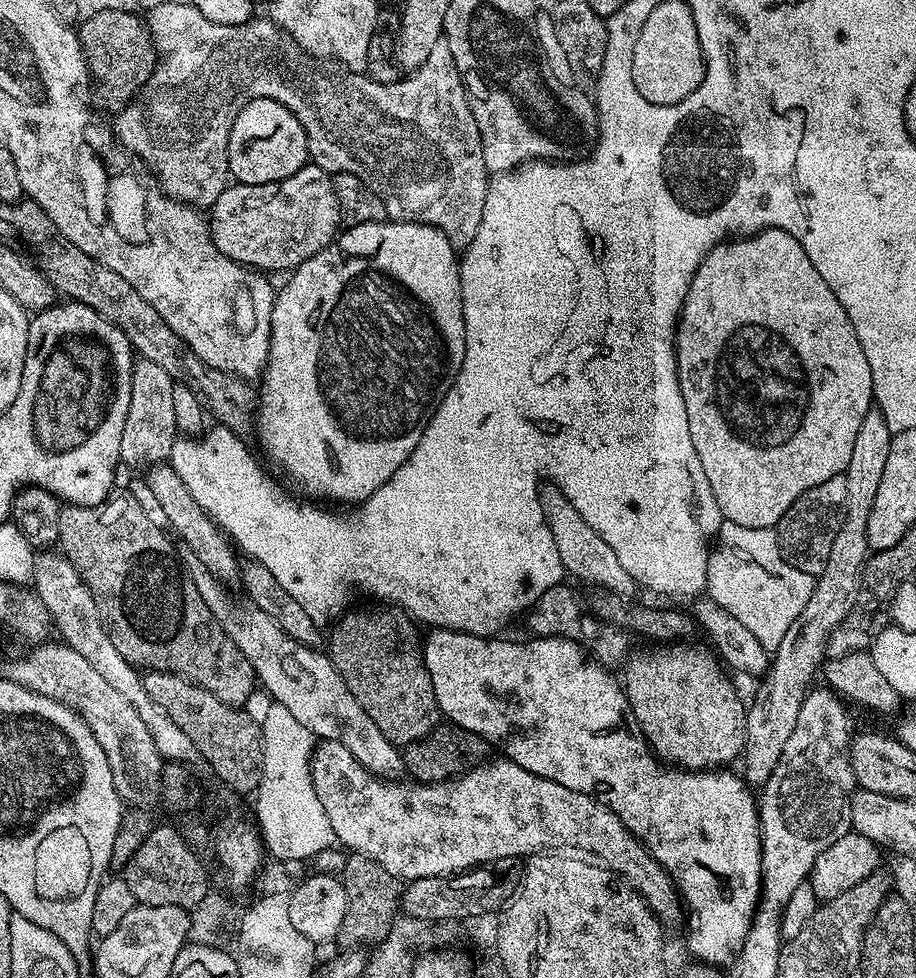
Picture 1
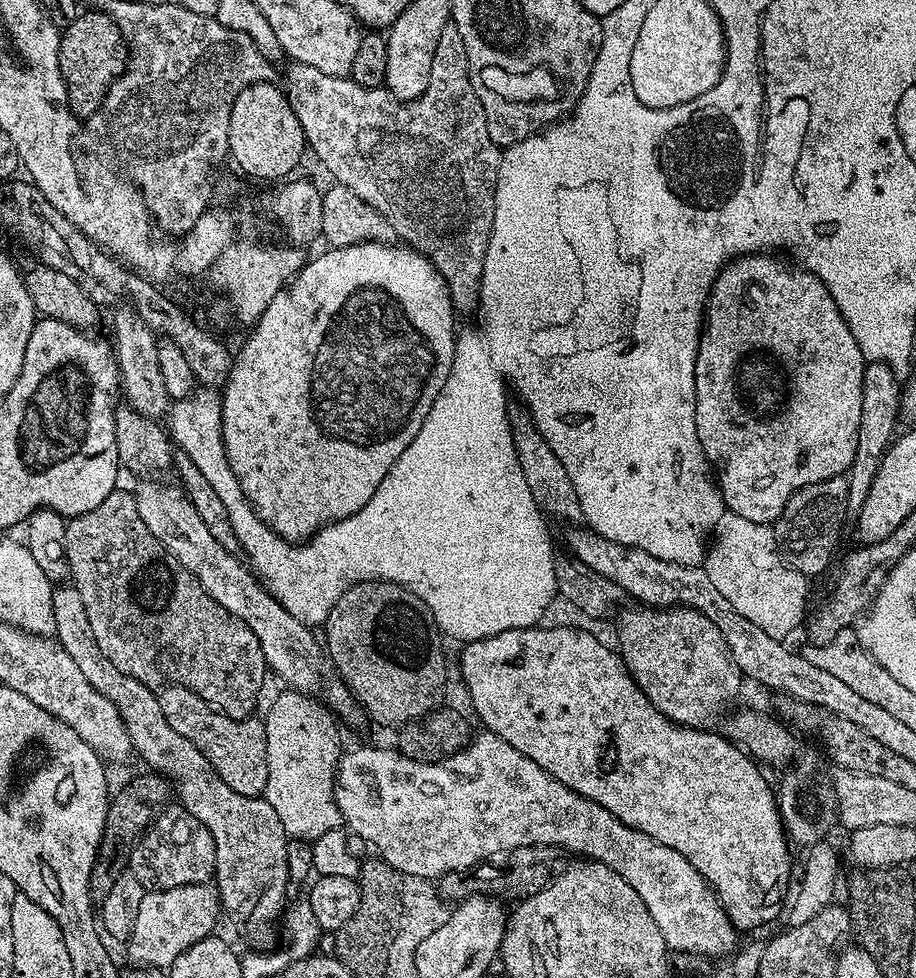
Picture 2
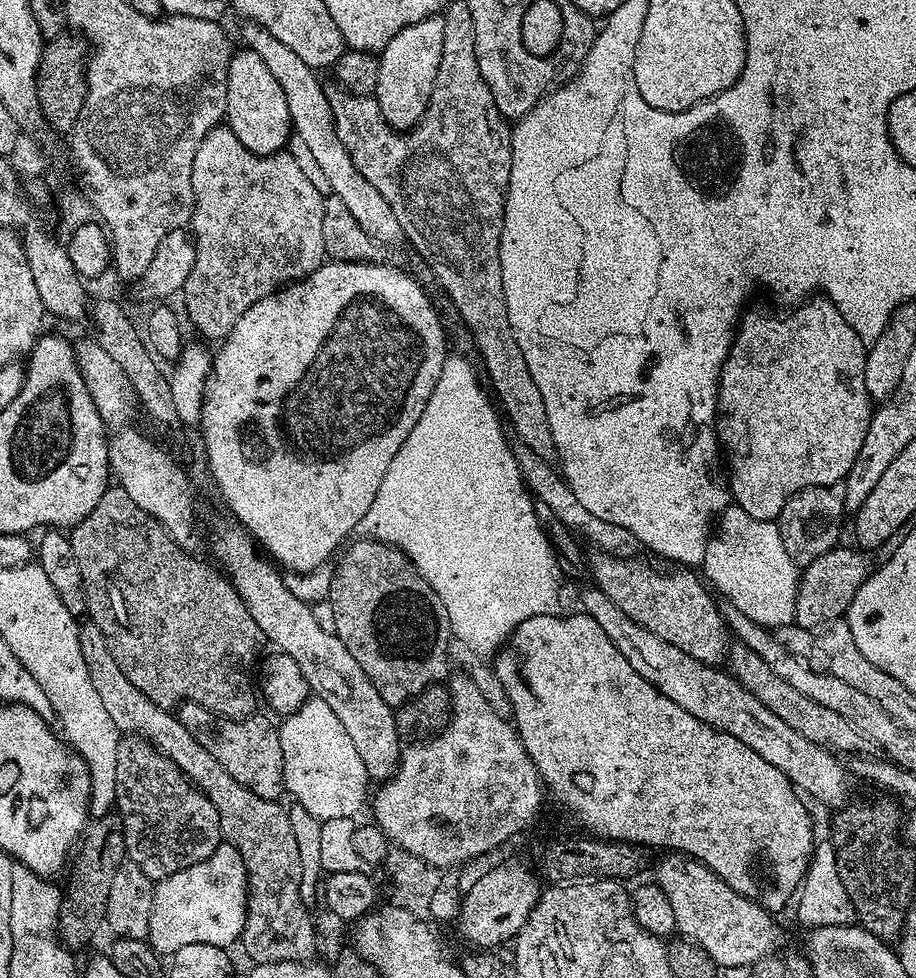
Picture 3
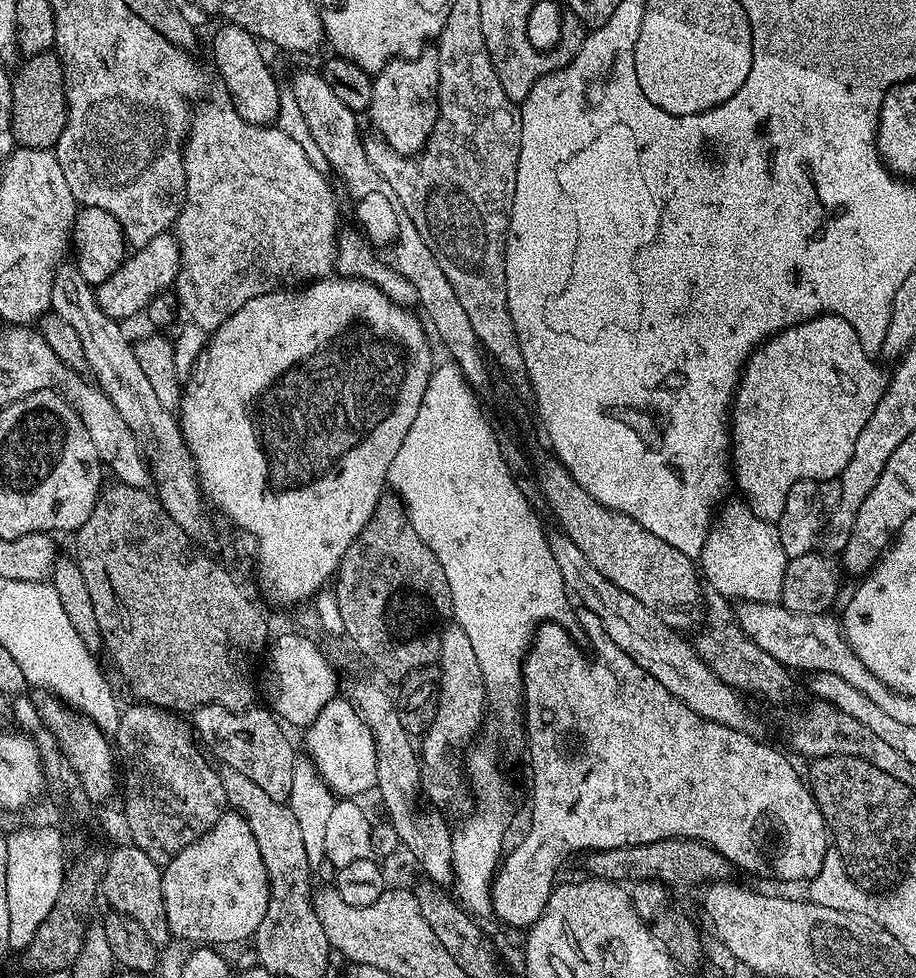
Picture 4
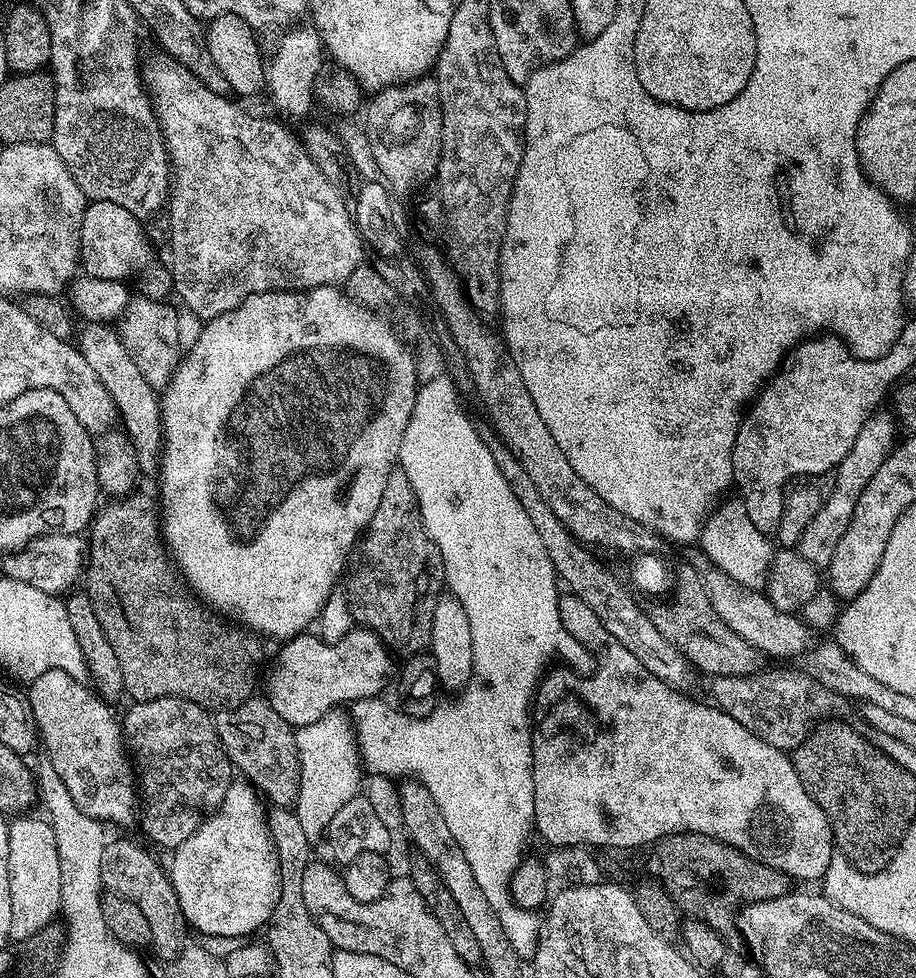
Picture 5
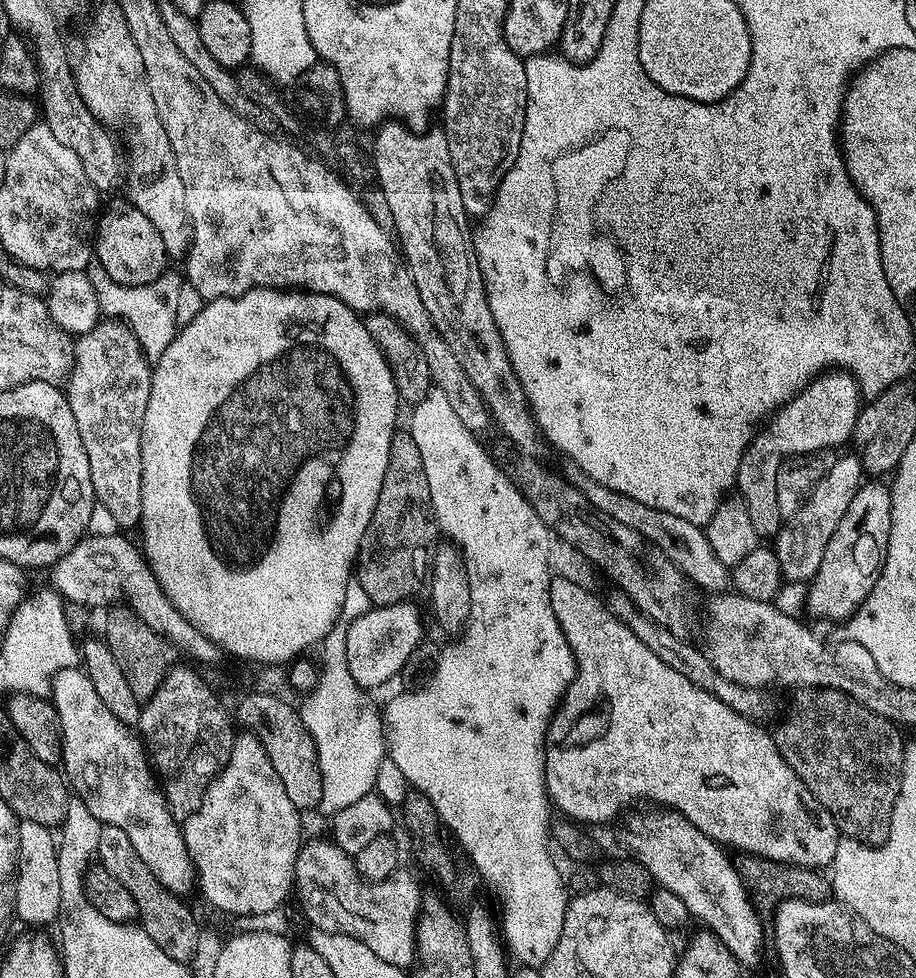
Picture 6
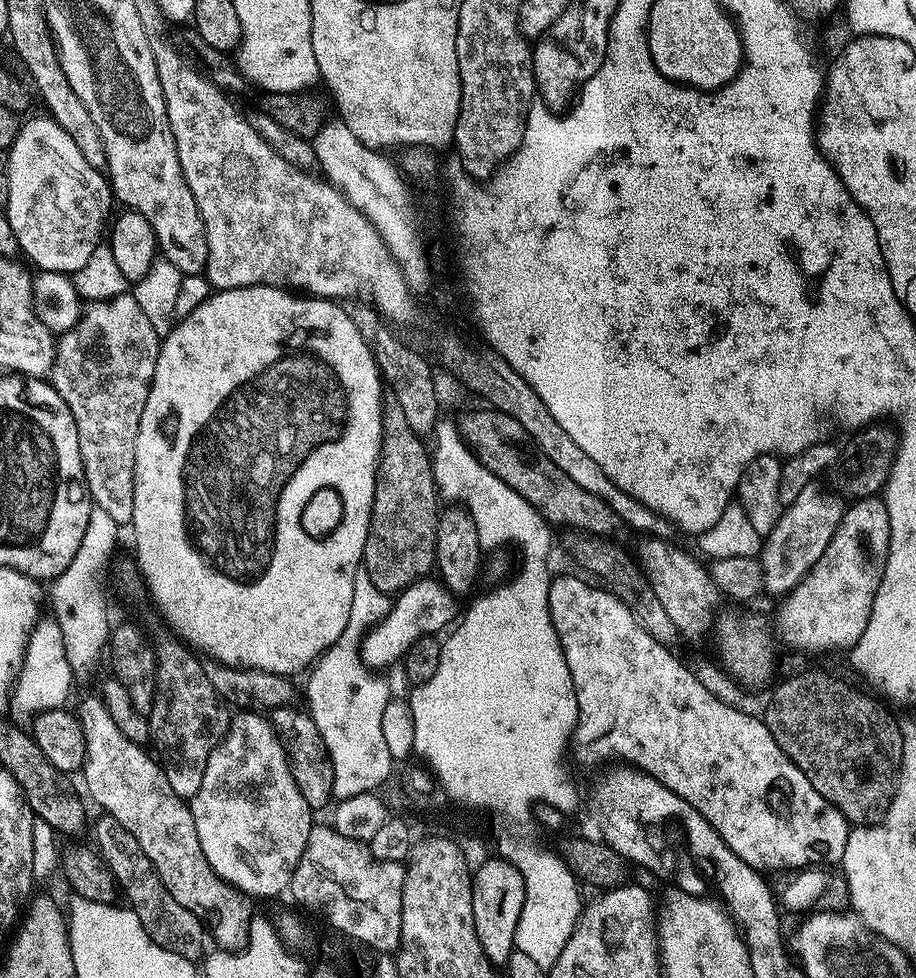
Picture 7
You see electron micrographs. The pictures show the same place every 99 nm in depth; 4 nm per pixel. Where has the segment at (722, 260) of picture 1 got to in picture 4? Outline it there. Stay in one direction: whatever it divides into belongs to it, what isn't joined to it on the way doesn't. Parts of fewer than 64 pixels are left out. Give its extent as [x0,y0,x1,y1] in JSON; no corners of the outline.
[730,314,890,521]

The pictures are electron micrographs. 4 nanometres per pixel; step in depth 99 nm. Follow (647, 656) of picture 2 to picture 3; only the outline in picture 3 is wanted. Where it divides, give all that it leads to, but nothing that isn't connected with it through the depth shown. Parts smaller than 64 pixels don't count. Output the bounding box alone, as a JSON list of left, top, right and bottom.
[592,551,730,666]

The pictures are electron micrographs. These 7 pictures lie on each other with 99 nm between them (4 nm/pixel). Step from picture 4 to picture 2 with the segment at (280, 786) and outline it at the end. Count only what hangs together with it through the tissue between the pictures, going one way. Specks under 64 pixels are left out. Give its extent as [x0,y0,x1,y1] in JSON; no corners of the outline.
[156,684,267,796]

